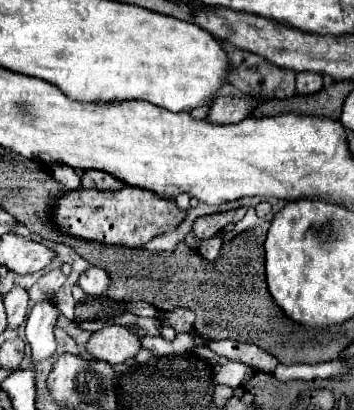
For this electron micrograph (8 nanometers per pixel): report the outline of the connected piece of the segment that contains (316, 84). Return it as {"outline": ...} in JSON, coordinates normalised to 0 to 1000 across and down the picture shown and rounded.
{"outline":[[[839,176],[833,210],[845,229],[884,229],[912,215],[912,185],[895,176]]]}

